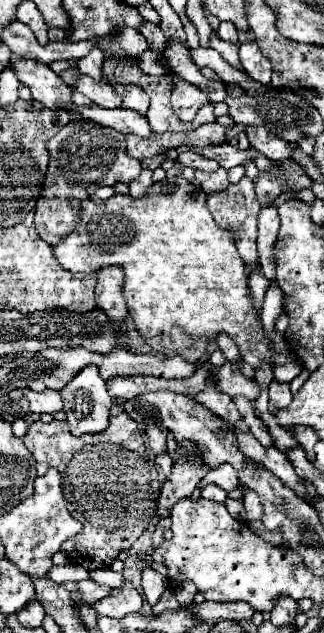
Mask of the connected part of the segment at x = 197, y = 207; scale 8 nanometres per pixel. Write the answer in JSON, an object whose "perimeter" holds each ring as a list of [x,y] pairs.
{"perimeter":[[[186,180],[172,184],[157,182],[142,198],[114,194],[108,200],[84,200],[80,210],[80,226],[54,246],[58,264],[72,272],[96,272],[102,266],[120,264],[124,268],[124,298],[128,312],[132,314],[140,334],[158,342],[156,346],[160,354],[184,354],[182,348],[186,342],[186,358],[198,360],[206,354],[206,344],[214,340],[216,334],[226,332],[234,338],[240,356],[252,368],[272,362],[274,342],[266,336],[260,314],[252,304],[246,264],[238,256],[234,232],[220,228],[214,222],[206,208],[206,194],[198,184],[190,184]]]}

